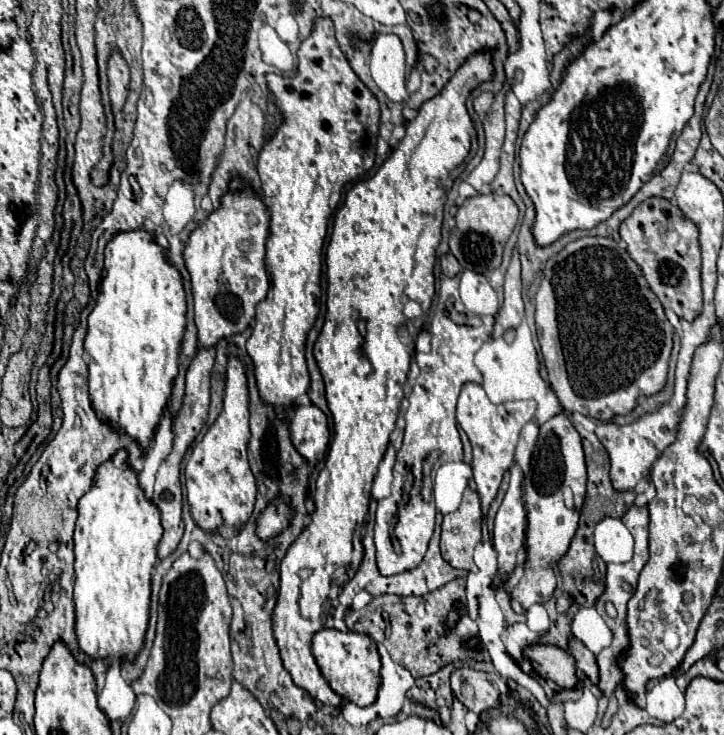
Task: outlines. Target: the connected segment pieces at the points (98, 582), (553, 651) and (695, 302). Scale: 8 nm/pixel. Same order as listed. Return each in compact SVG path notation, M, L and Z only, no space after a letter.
M116 451L106 463L102 463L96 473L88 493L78 501L78 519L74 529L74 553L76 553L76 635L80 649L90 657L104 657L108 661L116 657L134 659L144 643L144 631L148 623L150 605L150 575L156 563L156 549L162 539L162 519L160 509L150 501L140 483L138 473L128 465L128 451Z
M528 645L524 657L532 661L532 669L544 679L552 679L560 687L574 687L578 683L574 659L558 647L552 645Z
M648 197L622 221L620 237L626 243L630 257L644 271L644 277L662 307L674 311L680 319L694 321L702 313L702 253L698 225L670 199Z

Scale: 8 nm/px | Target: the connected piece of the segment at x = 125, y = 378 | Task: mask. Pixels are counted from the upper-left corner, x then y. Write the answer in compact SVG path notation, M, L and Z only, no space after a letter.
M146 229L118 231L106 243L100 291L92 313L88 315L88 333L84 349L90 357L90 401L92 407L110 421L112 427L132 435L148 449L154 429L168 405L172 381L178 373L178 347L186 327L186 293L180 271L168 259L168 253Z

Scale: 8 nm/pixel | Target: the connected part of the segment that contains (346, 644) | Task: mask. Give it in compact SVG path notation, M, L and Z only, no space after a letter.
M324 627L312 637L312 653L334 693L360 707L372 705L376 701L376 693L380 687L380 655L376 643L368 635L354 631L342 633L338 629Z

